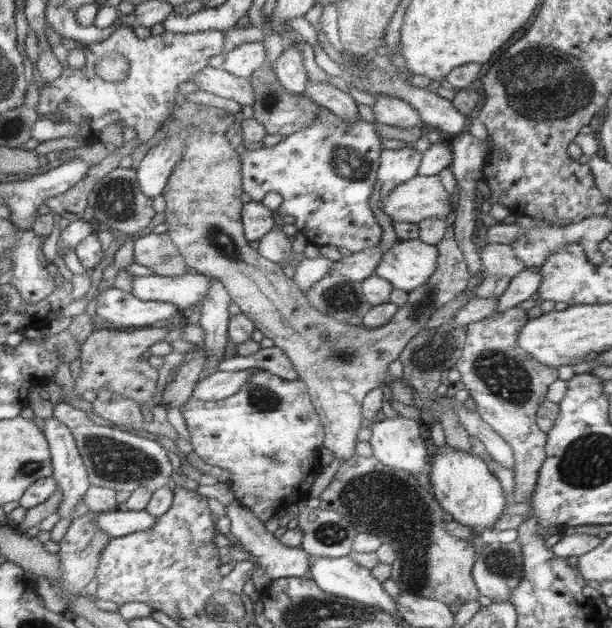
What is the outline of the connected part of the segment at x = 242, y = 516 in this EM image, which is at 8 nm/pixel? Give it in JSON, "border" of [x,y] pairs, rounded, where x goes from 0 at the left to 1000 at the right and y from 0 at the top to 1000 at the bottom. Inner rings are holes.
{"border":[[[381,795],[369,807],[368,820],[374,825],[373,854],[379,861],[394,866],[400,879],[418,889],[418,896],[430,906],[433,917],[448,924],[461,919],[505,919],[503,903],[508,885],[490,871],[466,871],[454,858],[431,842],[431,833],[423,830],[407,811],[402,811],[387,795]]]}

